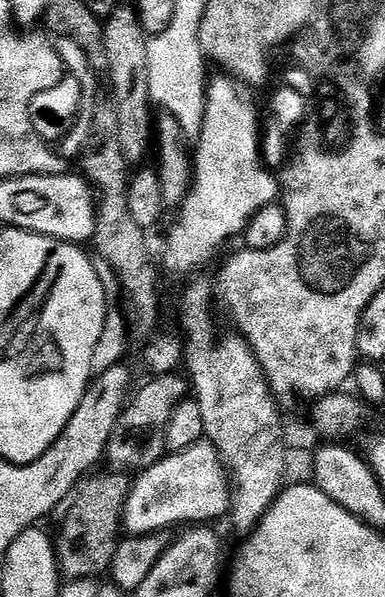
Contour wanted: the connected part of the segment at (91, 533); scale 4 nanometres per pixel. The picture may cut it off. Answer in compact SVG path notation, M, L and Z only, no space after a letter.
M124 472L93 475L77 487L73 504L56 538L57 559L61 573L70 580L92 580L111 569L114 556L122 539L123 519L127 498L132 485Z

